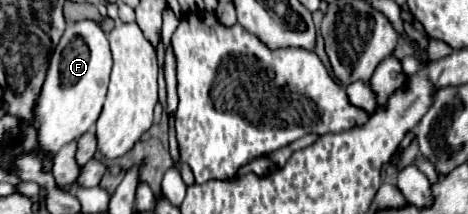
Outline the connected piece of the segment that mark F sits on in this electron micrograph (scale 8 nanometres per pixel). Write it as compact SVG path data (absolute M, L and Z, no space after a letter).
M95 20L67 22L65 34L49 62L49 74L41 90L41 98L37 100L35 114L39 120L39 150L59 150L67 142L77 140L97 122L107 94L111 66L113 56L109 40L99 24Z

